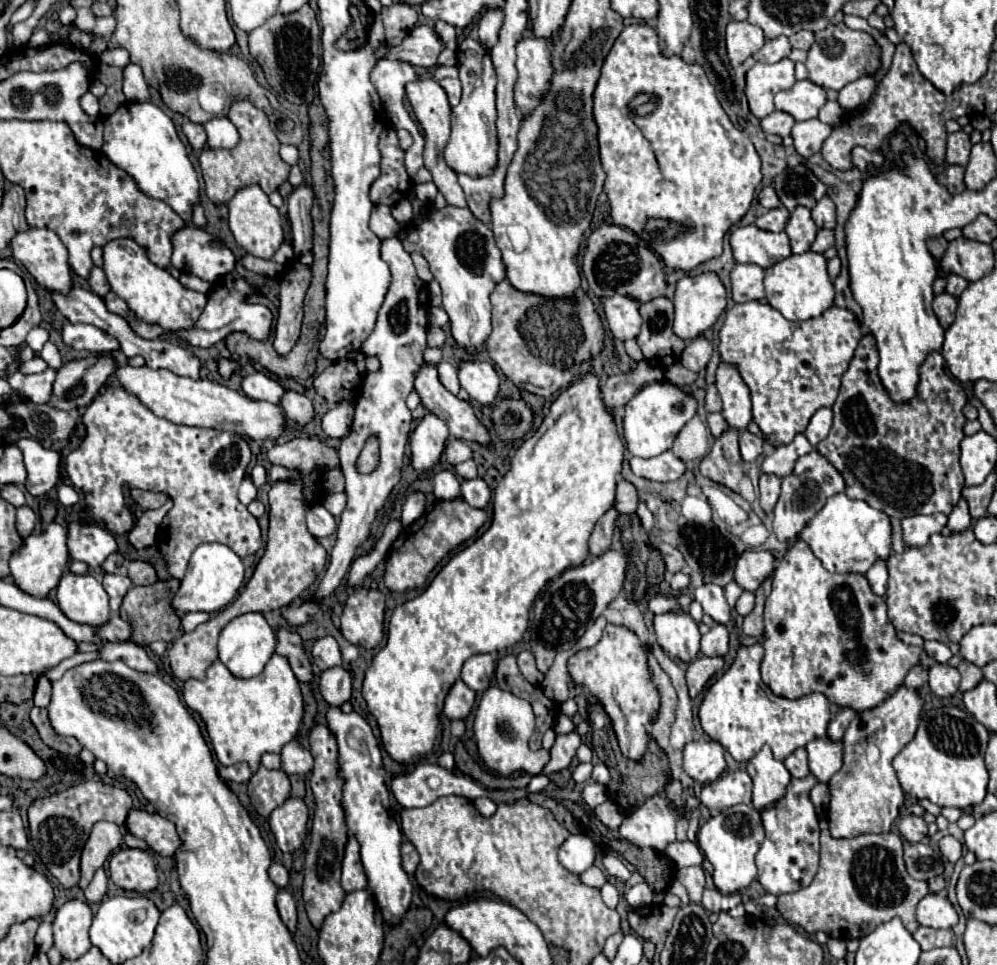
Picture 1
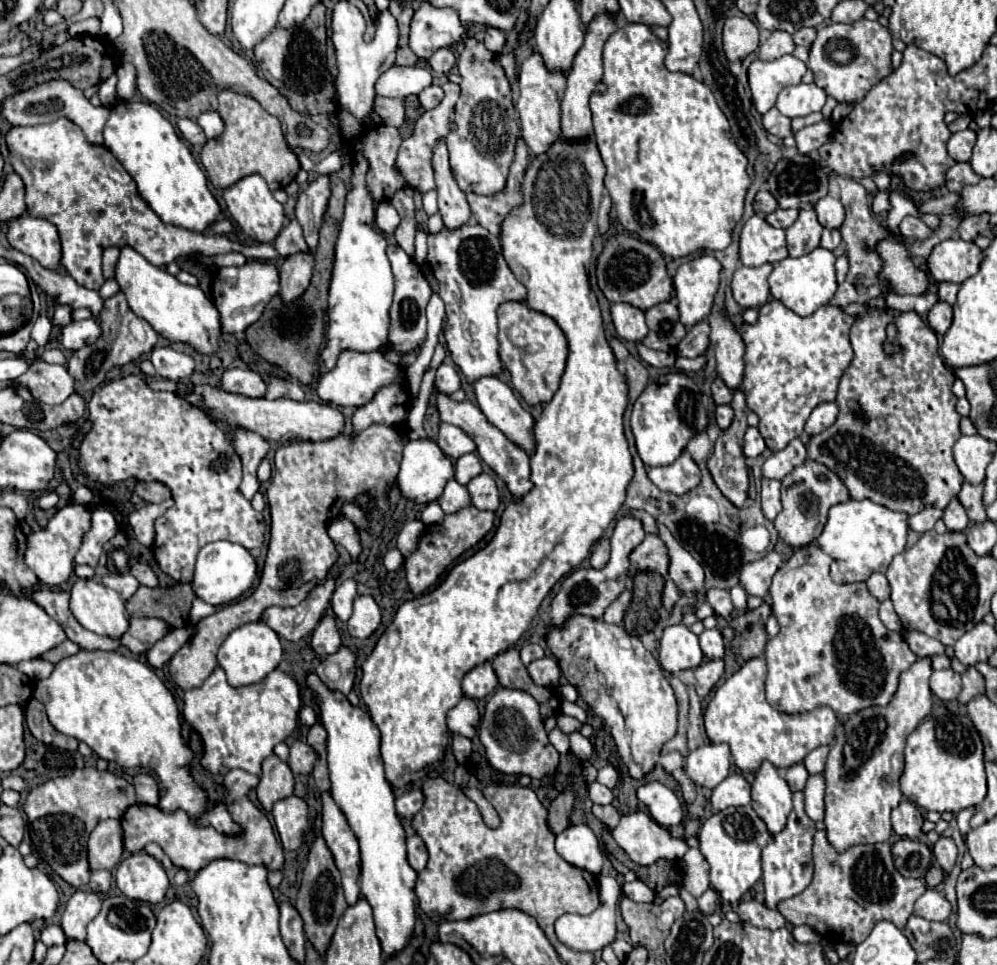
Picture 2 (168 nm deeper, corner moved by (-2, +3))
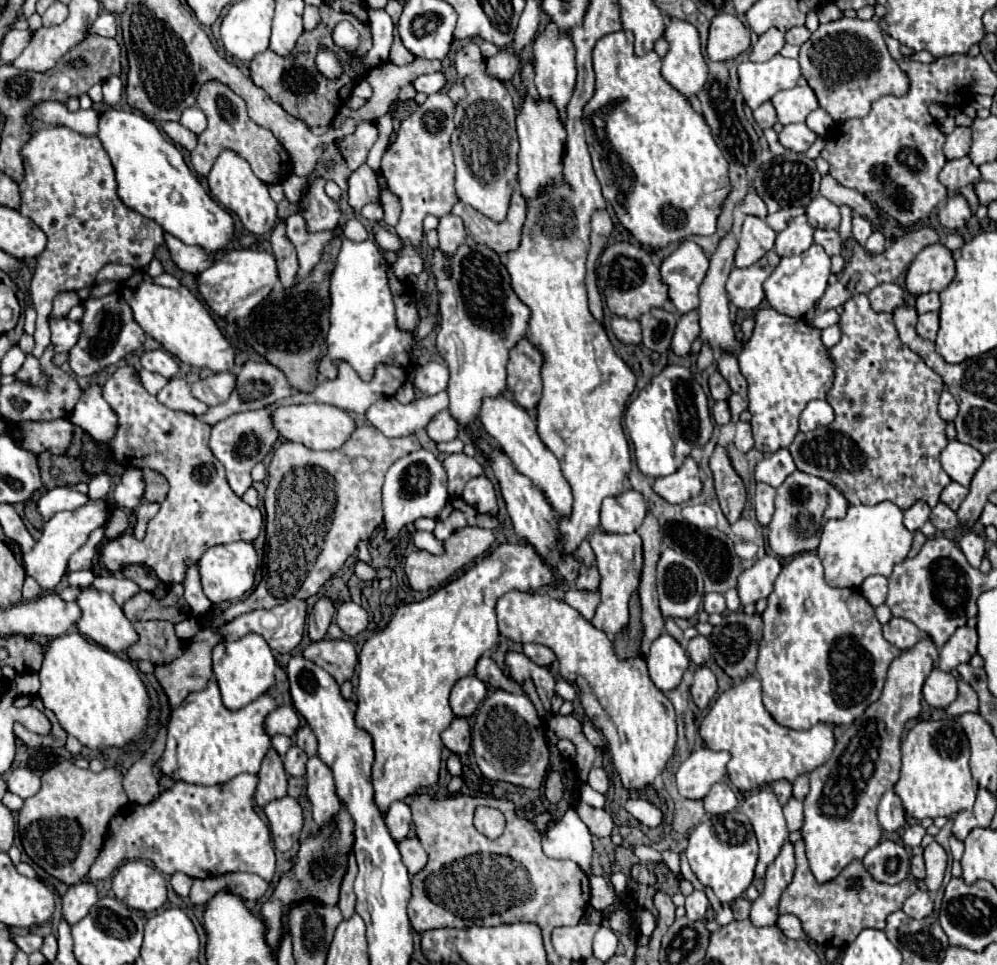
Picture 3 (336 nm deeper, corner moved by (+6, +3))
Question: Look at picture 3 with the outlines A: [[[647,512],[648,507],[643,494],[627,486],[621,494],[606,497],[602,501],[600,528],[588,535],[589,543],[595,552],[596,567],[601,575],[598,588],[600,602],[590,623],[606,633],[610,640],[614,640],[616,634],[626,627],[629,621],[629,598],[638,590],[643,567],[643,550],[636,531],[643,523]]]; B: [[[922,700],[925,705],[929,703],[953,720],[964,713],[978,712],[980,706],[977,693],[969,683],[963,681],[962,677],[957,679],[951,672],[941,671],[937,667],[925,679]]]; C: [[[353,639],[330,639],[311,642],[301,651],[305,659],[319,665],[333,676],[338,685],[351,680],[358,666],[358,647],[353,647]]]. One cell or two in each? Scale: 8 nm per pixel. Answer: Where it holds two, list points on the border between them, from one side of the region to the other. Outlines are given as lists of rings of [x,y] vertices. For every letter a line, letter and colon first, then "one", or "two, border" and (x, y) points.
A: two, border (599, 530), (612, 533), (635, 532)
B: two, border (958, 679), (957, 695), (943, 711)
C: one

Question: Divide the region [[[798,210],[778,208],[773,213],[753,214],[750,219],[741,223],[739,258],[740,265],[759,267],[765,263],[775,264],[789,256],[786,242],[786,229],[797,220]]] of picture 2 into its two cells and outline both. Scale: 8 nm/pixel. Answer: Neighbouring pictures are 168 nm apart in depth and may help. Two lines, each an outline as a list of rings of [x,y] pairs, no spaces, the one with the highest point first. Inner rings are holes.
[[[778,208],[773,213],[768,213],[764,215],[764,219],[767,220],[767,223],[772,227],[786,230],[794,221],[797,220],[798,210],[796,209],[781,209]]]
[[[753,214],[741,224],[740,265],[759,267],[765,263],[778,263],[789,256],[786,230],[769,225],[764,215]]]

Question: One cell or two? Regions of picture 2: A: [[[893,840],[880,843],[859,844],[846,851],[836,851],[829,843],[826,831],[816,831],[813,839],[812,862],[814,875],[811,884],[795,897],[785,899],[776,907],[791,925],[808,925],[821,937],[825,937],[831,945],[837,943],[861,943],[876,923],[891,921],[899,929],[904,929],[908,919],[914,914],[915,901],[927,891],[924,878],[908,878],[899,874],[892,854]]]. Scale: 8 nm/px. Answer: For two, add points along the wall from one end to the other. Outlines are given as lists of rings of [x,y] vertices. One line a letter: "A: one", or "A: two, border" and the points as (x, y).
A: one

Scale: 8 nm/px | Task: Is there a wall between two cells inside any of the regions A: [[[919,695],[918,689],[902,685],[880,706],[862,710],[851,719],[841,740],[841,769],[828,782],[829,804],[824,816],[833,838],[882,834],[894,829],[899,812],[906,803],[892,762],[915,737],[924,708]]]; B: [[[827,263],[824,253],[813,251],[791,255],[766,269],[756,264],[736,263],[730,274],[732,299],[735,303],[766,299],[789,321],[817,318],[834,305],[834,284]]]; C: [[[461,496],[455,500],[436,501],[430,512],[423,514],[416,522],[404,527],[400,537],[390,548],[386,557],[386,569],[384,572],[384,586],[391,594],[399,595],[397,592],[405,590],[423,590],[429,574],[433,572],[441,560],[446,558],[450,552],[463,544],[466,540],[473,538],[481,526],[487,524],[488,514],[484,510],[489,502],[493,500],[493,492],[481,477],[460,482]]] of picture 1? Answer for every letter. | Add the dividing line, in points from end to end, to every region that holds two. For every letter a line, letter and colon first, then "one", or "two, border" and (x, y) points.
A: one
B: two, border (766, 269), (763, 278), (765, 298)
C: two, border (460, 496), (471, 505), (483, 509)

